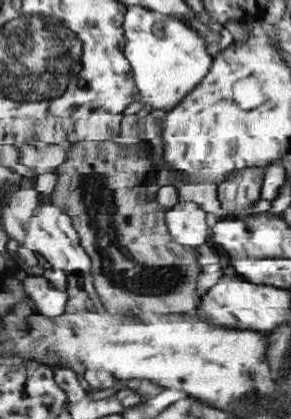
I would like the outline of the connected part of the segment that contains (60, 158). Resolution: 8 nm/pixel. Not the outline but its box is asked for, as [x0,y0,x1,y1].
[19,143,69,174]

